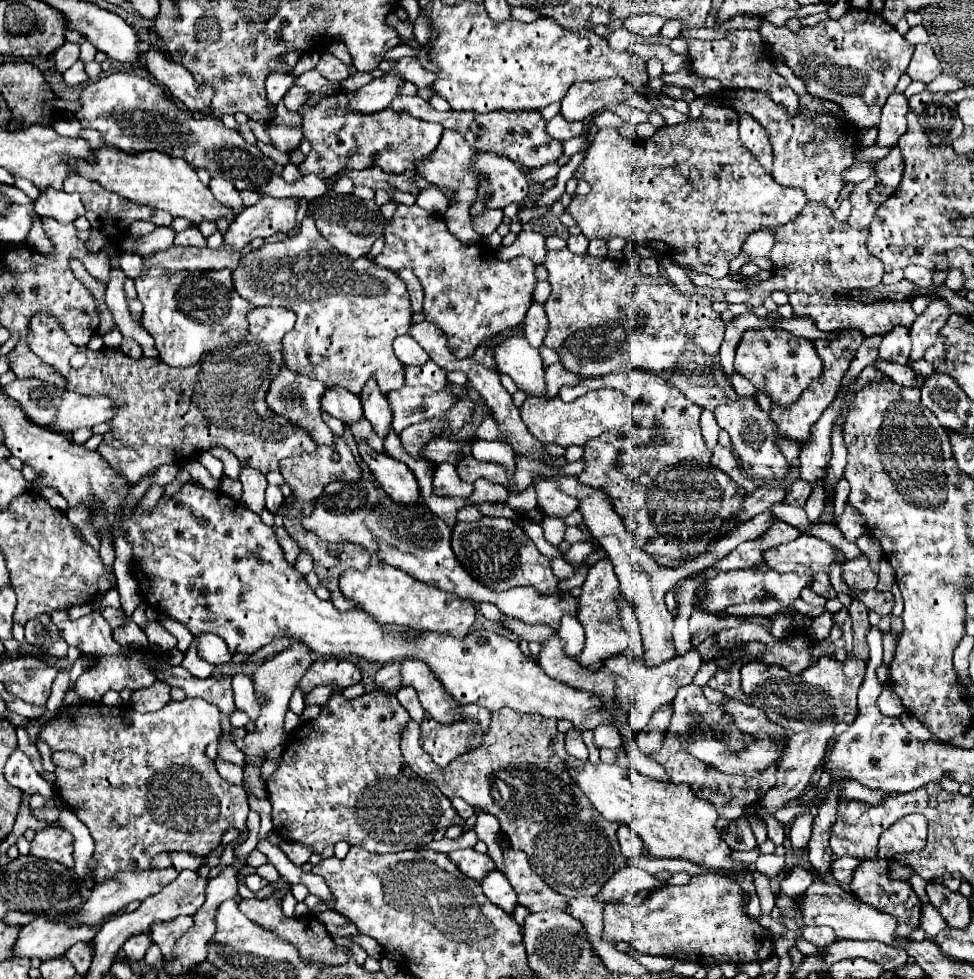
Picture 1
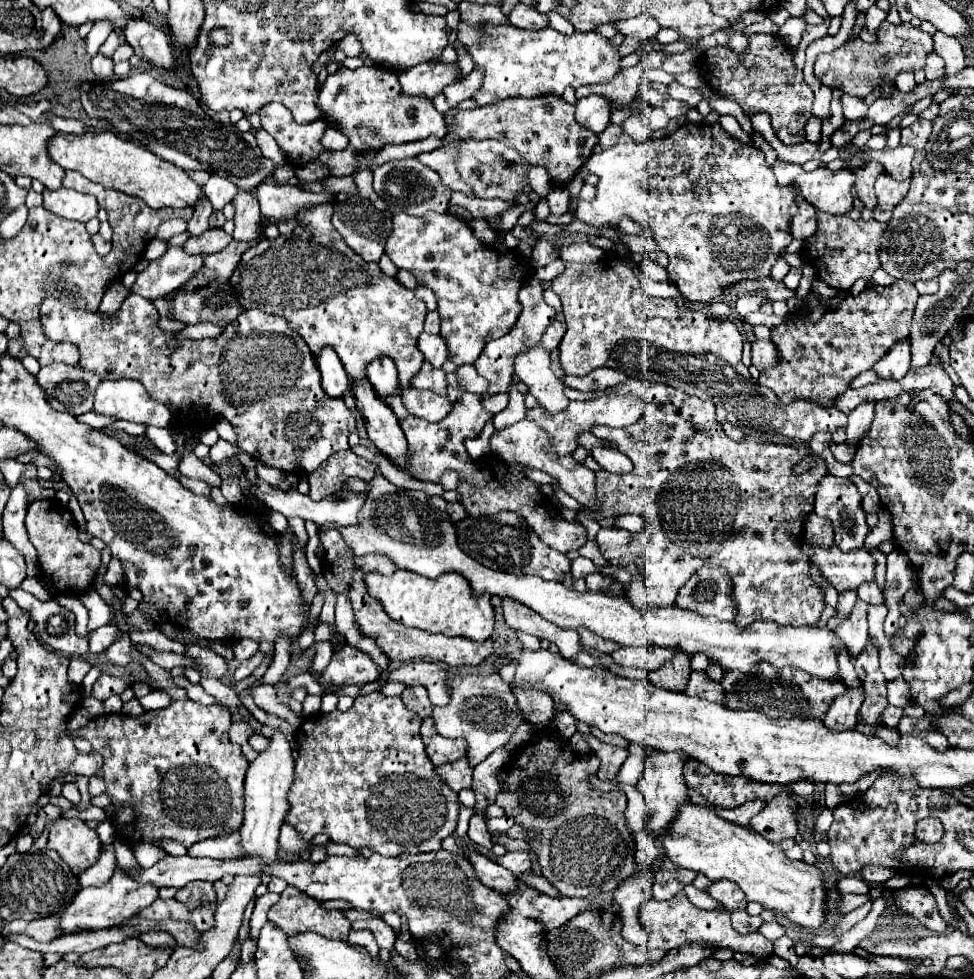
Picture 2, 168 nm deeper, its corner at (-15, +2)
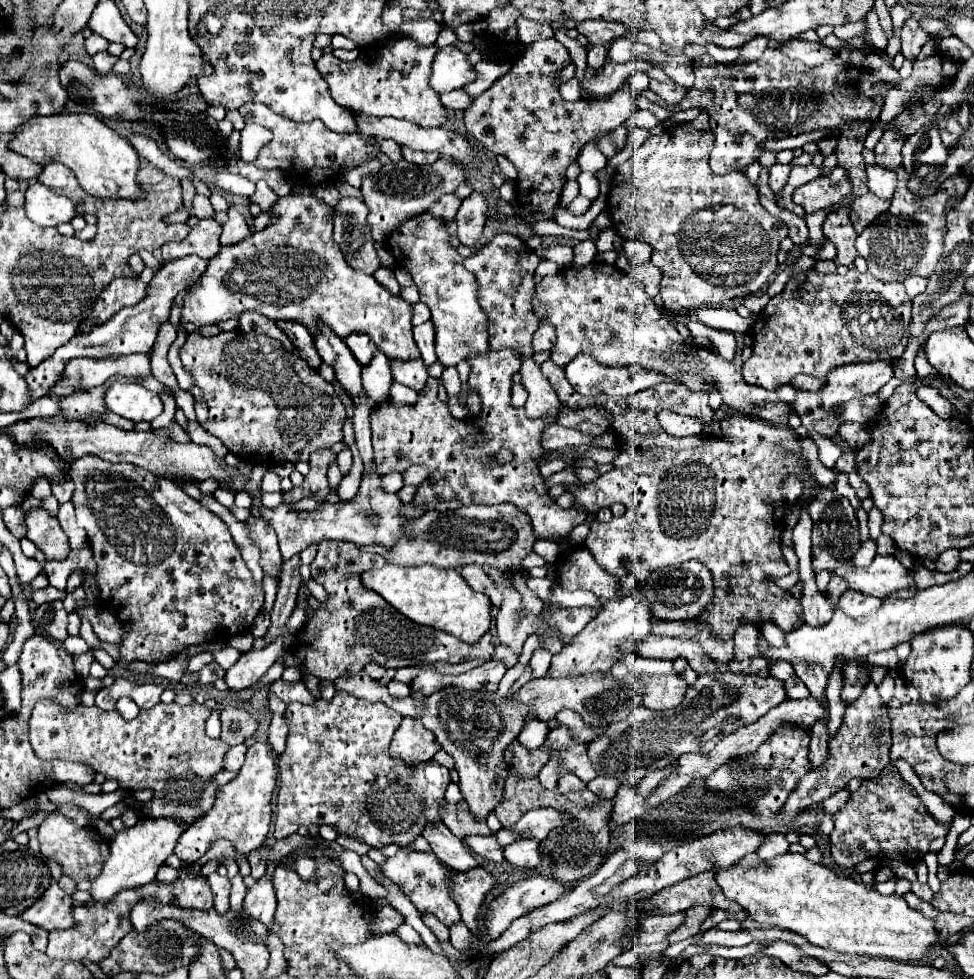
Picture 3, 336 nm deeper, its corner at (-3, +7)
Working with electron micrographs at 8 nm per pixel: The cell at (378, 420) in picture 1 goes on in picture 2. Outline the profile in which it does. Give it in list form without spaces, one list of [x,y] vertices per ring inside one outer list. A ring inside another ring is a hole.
[[[377,358],[375,362],[371,362],[367,366],[367,380],[381,400],[387,400],[399,388],[397,370],[391,358]]]

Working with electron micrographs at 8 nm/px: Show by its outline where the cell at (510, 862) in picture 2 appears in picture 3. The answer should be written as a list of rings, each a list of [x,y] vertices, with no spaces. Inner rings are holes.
[[[517,839],[505,847],[505,857],[517,867],[533,869],[541,863],[541,843],[537,839]]]

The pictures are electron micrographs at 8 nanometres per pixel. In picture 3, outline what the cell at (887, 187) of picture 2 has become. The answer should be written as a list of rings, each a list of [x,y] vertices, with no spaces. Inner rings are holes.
[[[871,191],[865,193],[865,195],[861,195],[861,197],[855,197],[853,207],[851,207],[851,223],[855,225],[855,231],[861,233],[883,211],[887,211],[887,207],[889,207],[889,201],[881,201]]]

